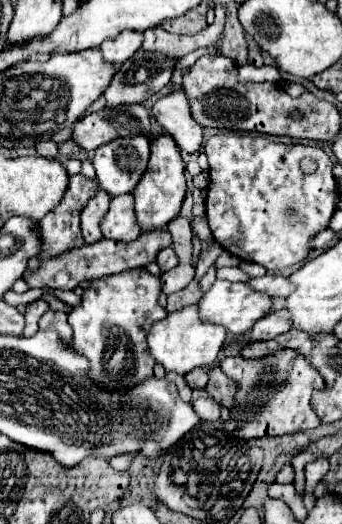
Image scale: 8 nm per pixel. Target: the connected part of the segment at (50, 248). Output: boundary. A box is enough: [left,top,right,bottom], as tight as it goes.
[39,175,99,261]

